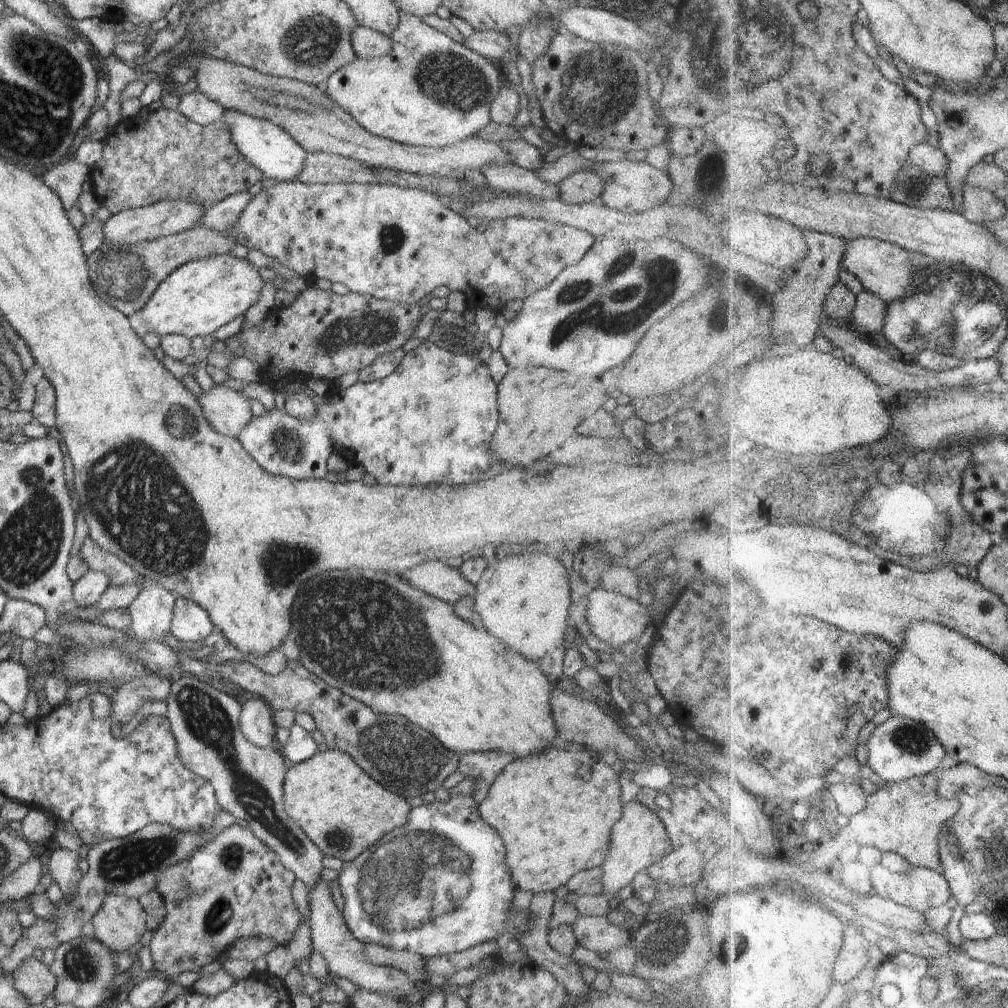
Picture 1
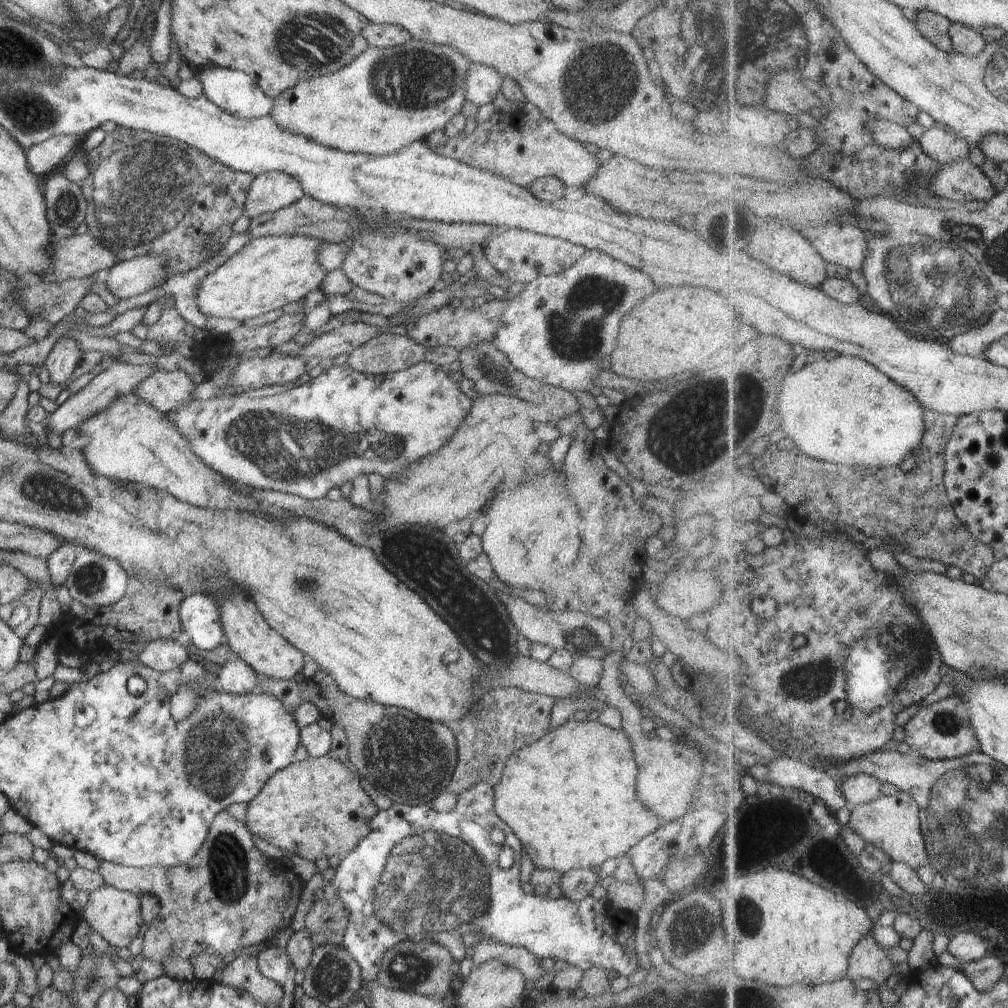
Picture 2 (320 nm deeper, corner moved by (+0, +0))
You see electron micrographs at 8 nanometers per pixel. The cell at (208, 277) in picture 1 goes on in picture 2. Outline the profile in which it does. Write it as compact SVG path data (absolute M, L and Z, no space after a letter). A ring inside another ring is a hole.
M272 236L252 239L236 254L232 254L220 268L208 274L196 291L196 304L206 317L230 318L238 322L283 309L290 302L307 298L310 292L319 288L327 271L318 262L318 248L324 241L306 236Z

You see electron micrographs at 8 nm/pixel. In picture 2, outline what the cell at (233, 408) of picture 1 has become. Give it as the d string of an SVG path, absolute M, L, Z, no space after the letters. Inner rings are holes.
M183 370L154 372L135 388L140 400L152 404L156 410L168 413L194 401L196 384Z

